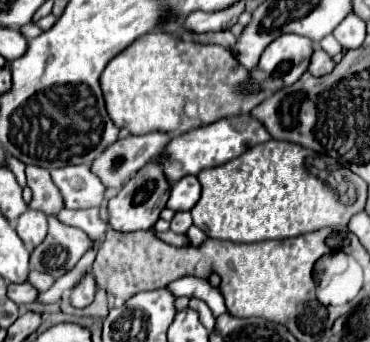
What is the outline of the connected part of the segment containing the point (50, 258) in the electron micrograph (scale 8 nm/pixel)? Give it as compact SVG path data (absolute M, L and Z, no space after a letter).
M52 214L48 216L48 236L30 254L30 268L60 278L90 246L92 242L86 232L60 222L58 216Z

